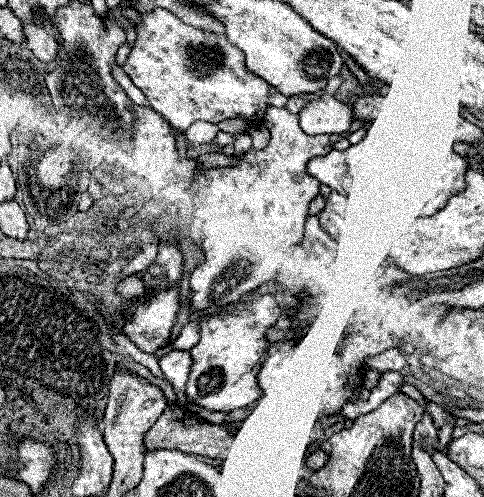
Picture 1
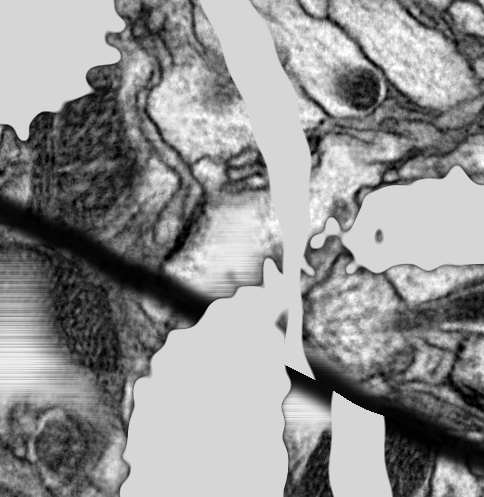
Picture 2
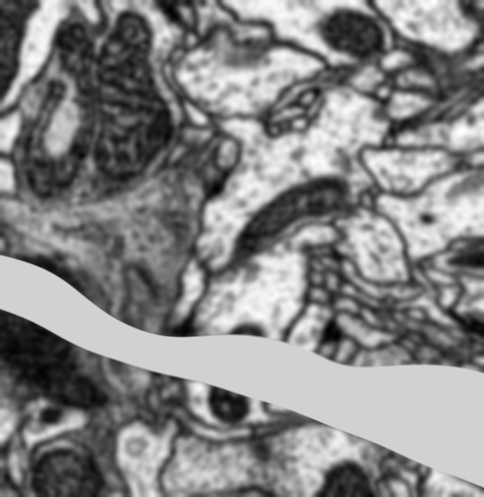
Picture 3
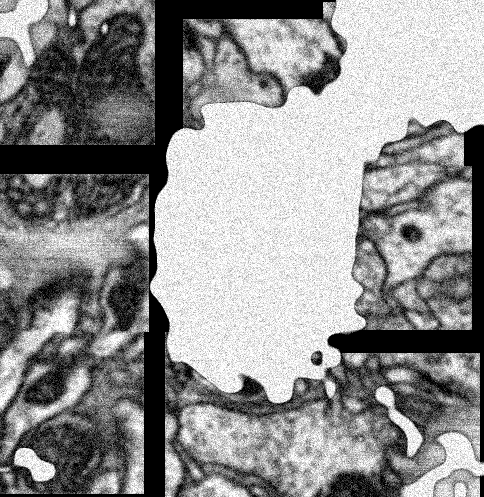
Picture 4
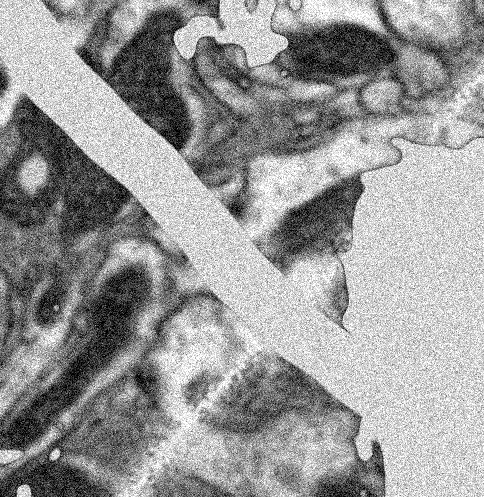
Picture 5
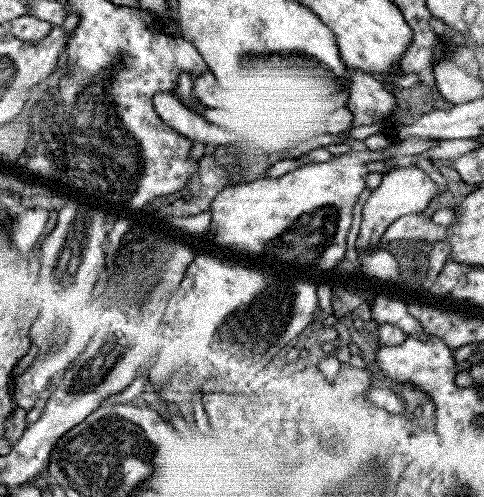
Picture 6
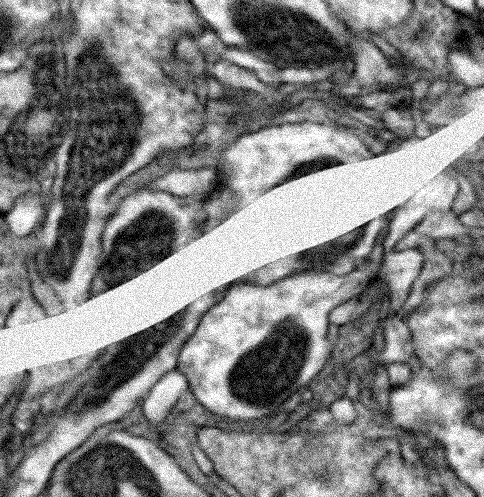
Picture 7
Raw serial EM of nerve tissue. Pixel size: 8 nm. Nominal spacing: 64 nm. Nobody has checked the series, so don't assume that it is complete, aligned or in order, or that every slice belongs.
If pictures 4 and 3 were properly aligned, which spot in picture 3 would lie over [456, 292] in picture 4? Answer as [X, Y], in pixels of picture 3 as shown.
[477, 266]

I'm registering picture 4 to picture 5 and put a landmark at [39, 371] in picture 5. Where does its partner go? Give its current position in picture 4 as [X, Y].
[51, 339]

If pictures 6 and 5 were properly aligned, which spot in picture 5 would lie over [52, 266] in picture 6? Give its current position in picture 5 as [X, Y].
[40, 301]

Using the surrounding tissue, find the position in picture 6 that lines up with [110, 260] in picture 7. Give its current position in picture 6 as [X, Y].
[117, 258]

